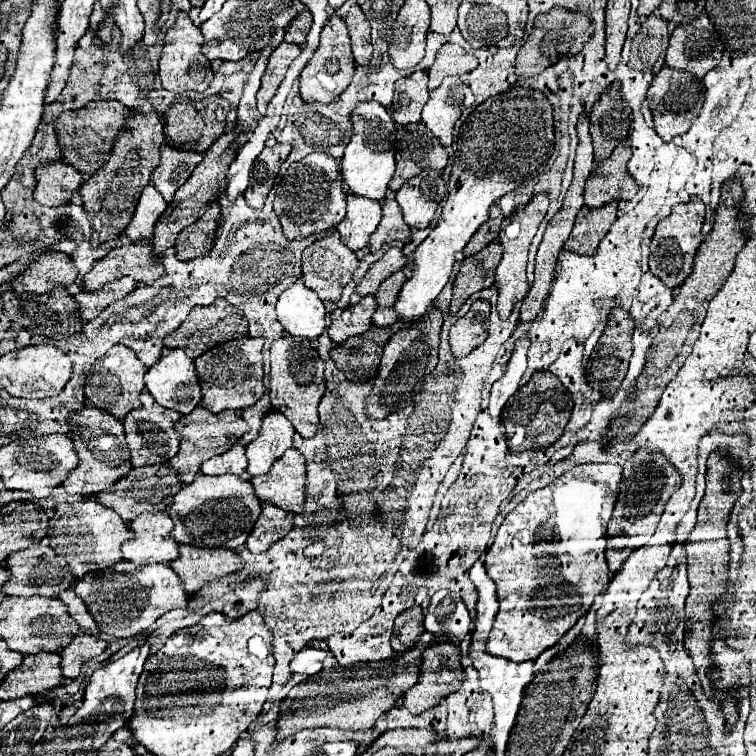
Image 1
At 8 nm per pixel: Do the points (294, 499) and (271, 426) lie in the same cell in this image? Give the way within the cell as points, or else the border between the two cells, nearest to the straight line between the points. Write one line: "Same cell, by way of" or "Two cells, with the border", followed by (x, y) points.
Two cells, with the border (249, 480), (254, 476), (268, 473), (272, 464), (286, 450), (292, 447)

